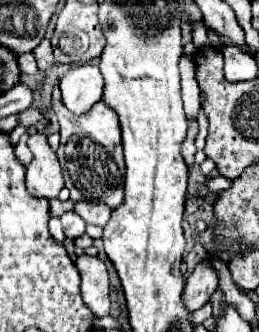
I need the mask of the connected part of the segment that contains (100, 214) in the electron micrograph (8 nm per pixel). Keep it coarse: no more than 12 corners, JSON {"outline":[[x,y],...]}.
{"outline":[[93,201],[75,203],[73,211],[85,223],[109,221],[111,207]]}

